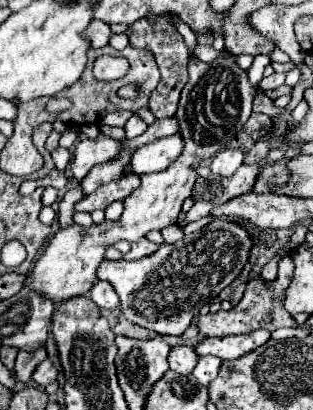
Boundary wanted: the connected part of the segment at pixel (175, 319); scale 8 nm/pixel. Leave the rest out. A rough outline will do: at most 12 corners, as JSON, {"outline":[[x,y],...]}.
{"outline":[[234,221],[138,261],[102,261],[96,277],[124,317],[182,335],[248,261]]}

